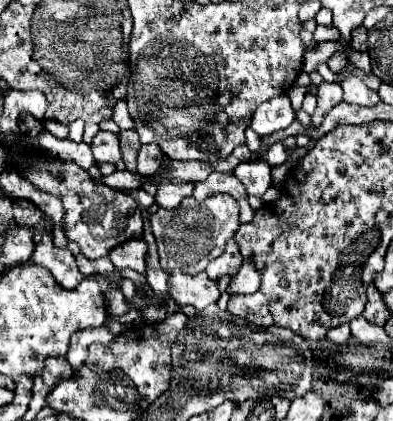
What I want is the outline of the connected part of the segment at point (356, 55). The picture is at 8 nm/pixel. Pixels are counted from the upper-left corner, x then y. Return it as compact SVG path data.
M352 49L348 50L348 59L350 64L353 64L355 67L363 70L366 74L370 74L372 72L372 67L369 53L367 53L367 51L357 52Z

